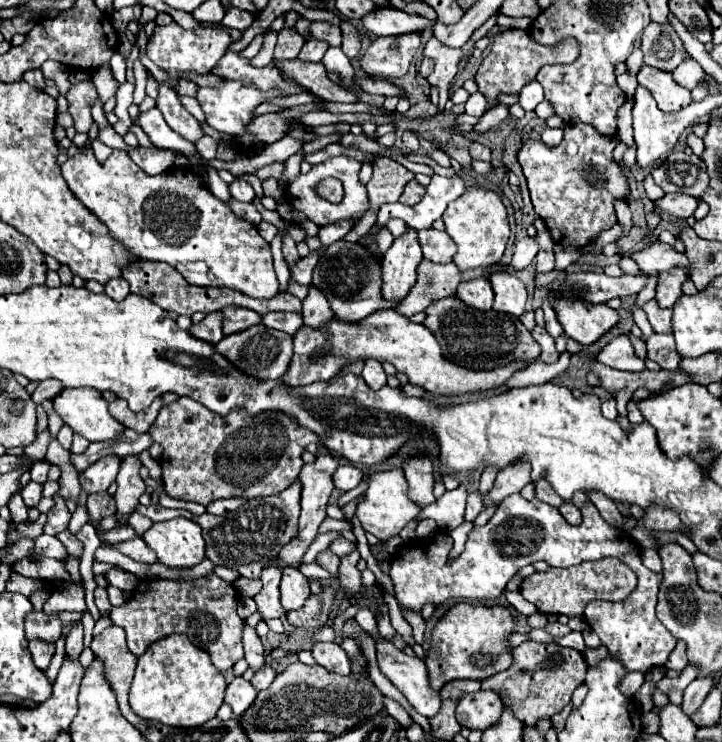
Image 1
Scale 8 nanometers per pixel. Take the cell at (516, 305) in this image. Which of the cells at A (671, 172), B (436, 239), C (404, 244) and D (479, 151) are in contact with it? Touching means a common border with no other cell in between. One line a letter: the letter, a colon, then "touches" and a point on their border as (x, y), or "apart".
A: apart
B: apart
C: apart
D: apart

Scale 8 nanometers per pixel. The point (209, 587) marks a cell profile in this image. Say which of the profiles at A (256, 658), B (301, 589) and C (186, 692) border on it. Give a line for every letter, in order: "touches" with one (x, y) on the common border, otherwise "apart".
A: touches (241, 640)
B: apart
C: touches (191, 642)

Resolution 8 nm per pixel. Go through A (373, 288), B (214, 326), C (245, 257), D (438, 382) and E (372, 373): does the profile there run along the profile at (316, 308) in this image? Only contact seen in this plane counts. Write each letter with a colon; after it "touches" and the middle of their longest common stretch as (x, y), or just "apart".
A: touches (325, 296)
B: apart
C: apart
D: touches (318, 326)
E: apart

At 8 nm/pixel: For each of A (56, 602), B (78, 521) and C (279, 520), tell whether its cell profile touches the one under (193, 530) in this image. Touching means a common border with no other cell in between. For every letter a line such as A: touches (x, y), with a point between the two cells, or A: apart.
A: apart
B: apart
C: touches (202, 537)

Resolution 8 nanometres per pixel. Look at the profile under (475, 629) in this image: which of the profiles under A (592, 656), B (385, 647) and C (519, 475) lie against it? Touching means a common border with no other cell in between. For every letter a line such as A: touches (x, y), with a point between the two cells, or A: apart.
A: apart
B: touches (429, 676)
C: apart

